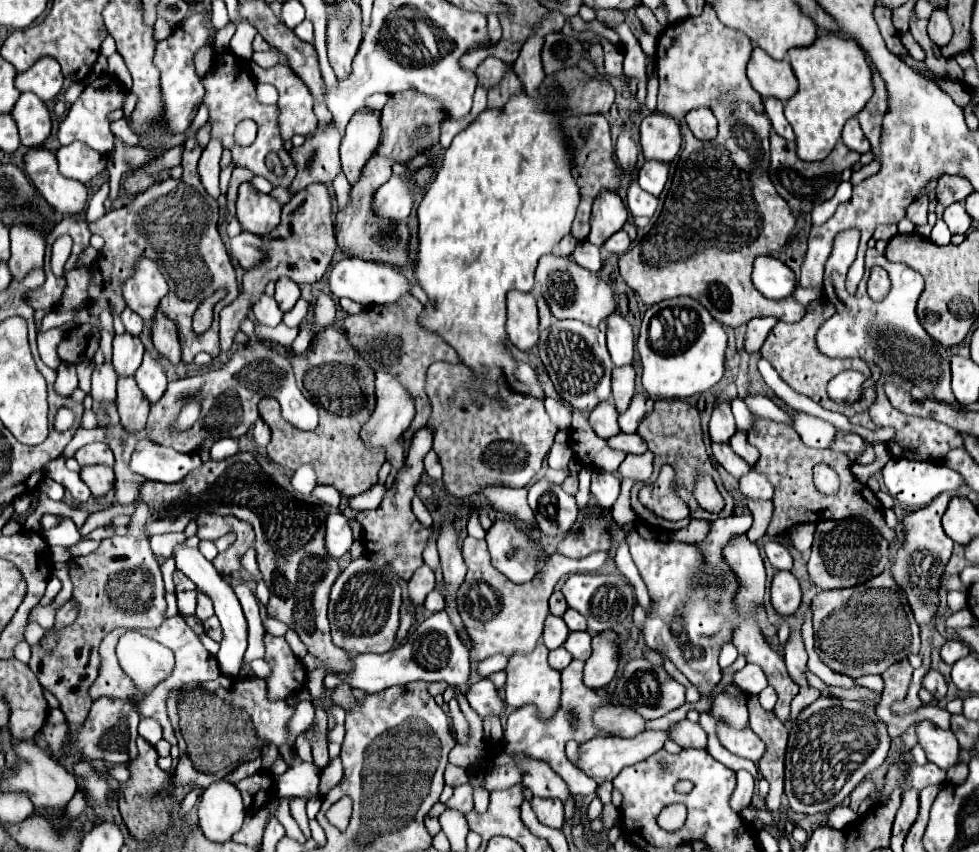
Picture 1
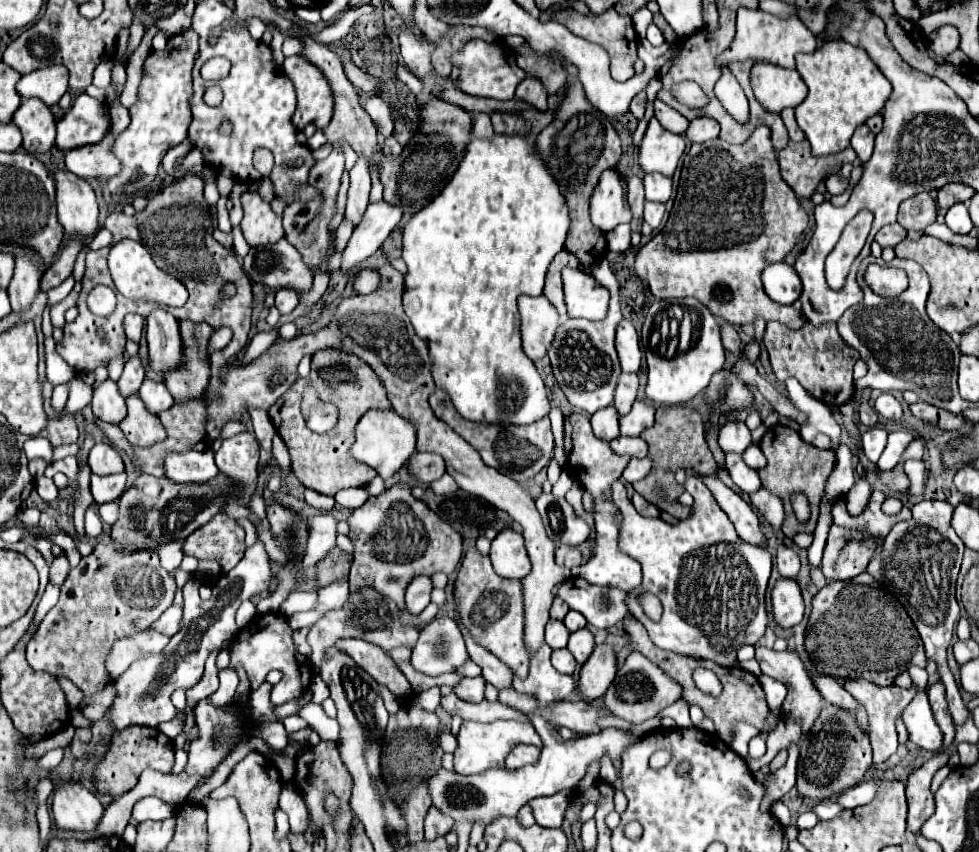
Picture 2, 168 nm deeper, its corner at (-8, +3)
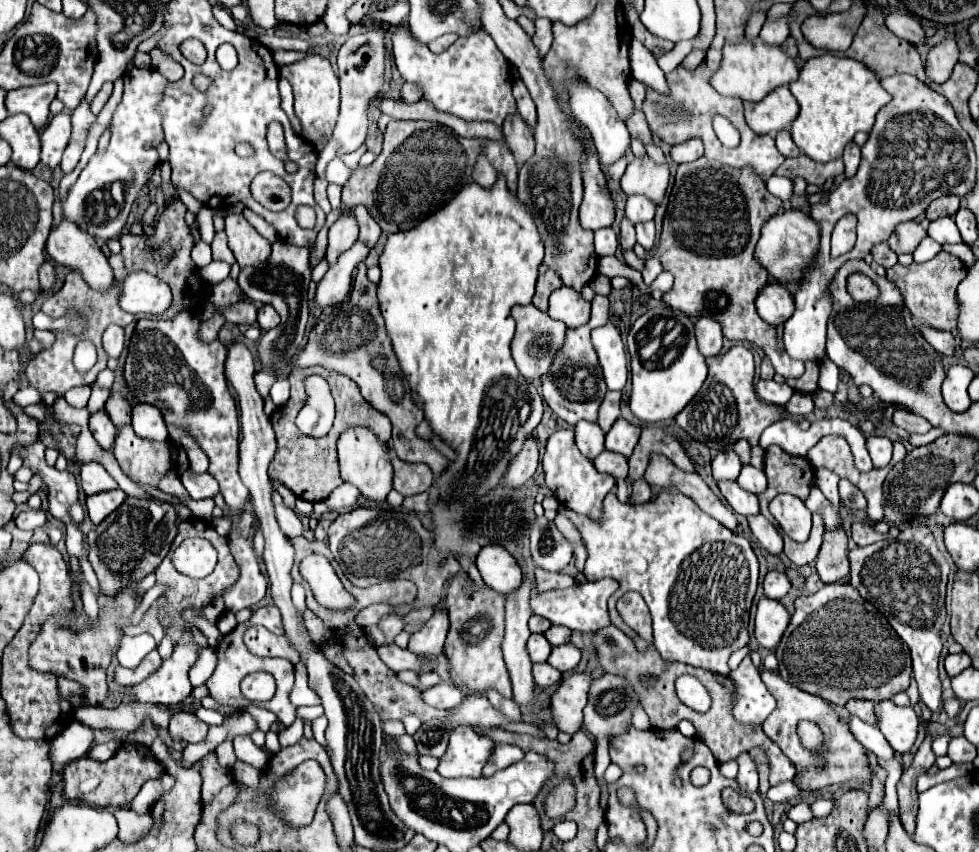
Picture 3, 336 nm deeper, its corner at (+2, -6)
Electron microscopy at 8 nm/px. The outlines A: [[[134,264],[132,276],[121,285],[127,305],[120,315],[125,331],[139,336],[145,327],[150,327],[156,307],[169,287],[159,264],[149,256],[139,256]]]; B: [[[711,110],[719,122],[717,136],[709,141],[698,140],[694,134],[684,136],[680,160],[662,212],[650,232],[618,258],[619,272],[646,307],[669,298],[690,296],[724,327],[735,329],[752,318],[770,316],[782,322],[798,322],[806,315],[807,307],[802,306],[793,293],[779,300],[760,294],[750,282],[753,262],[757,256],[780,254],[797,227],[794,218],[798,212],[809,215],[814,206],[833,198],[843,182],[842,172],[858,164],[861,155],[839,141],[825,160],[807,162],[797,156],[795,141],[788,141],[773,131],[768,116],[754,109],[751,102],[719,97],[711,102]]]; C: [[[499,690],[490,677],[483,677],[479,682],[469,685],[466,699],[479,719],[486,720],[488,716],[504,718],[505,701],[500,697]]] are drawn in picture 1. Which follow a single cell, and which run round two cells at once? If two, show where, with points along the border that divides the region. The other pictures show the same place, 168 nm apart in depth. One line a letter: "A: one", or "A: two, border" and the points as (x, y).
A: two, border (126, 305), (142, 318), (146, 326)
B: two, border (772, 131), (768, 137), (768, 177), (789, 209), (796, 214)
C: one

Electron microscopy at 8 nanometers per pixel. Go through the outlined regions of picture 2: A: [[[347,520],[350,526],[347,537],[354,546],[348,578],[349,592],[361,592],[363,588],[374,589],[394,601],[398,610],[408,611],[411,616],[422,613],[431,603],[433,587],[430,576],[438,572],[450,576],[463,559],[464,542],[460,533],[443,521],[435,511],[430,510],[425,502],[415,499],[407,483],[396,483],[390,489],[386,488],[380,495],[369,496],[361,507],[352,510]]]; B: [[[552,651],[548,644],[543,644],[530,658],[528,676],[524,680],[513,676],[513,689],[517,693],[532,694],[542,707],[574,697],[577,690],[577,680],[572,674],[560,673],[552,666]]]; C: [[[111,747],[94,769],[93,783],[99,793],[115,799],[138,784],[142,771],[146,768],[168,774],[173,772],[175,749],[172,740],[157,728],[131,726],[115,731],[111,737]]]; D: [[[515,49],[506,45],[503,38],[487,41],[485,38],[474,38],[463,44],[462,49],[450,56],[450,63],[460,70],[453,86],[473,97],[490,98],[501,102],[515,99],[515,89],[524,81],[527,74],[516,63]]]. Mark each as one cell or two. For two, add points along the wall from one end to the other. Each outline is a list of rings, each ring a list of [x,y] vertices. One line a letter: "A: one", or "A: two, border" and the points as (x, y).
A: two, border (429, 577), (427, 575), (416, 576), (407, 585), (404, 591), (405, 609)
B: one
C: one
D: one

